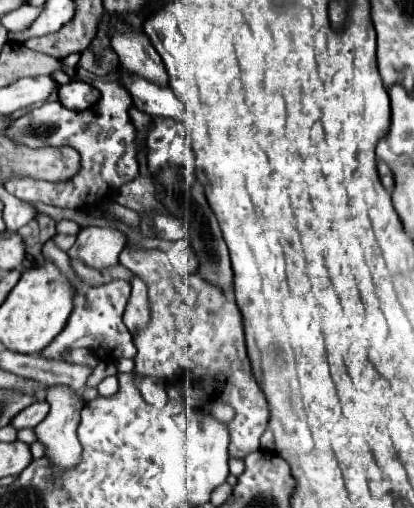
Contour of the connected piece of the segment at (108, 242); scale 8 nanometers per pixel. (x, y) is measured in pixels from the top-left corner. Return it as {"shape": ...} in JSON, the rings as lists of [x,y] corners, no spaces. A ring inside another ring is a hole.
{"shape":[[[90,225],[80,229],[68,255],[82,259],[98,271],[104,271],[106,267],[118,263],[118,251],[122,251],[122,247],[126,247],[126,235],[120,229]]]}

